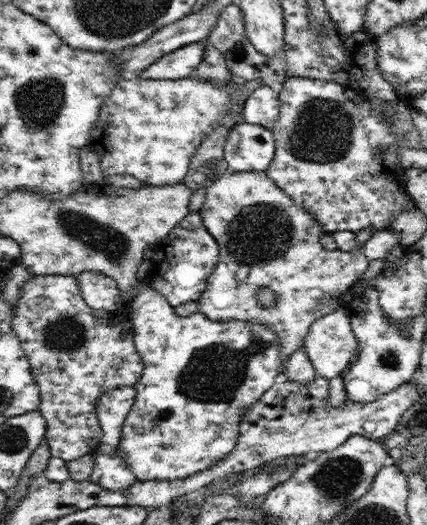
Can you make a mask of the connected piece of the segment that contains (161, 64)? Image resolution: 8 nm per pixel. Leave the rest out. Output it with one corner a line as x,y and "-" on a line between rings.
203,41
186,44
176,51
163,55
157,62
141,71
141,79
178,80
193,76
203,60
205,45

